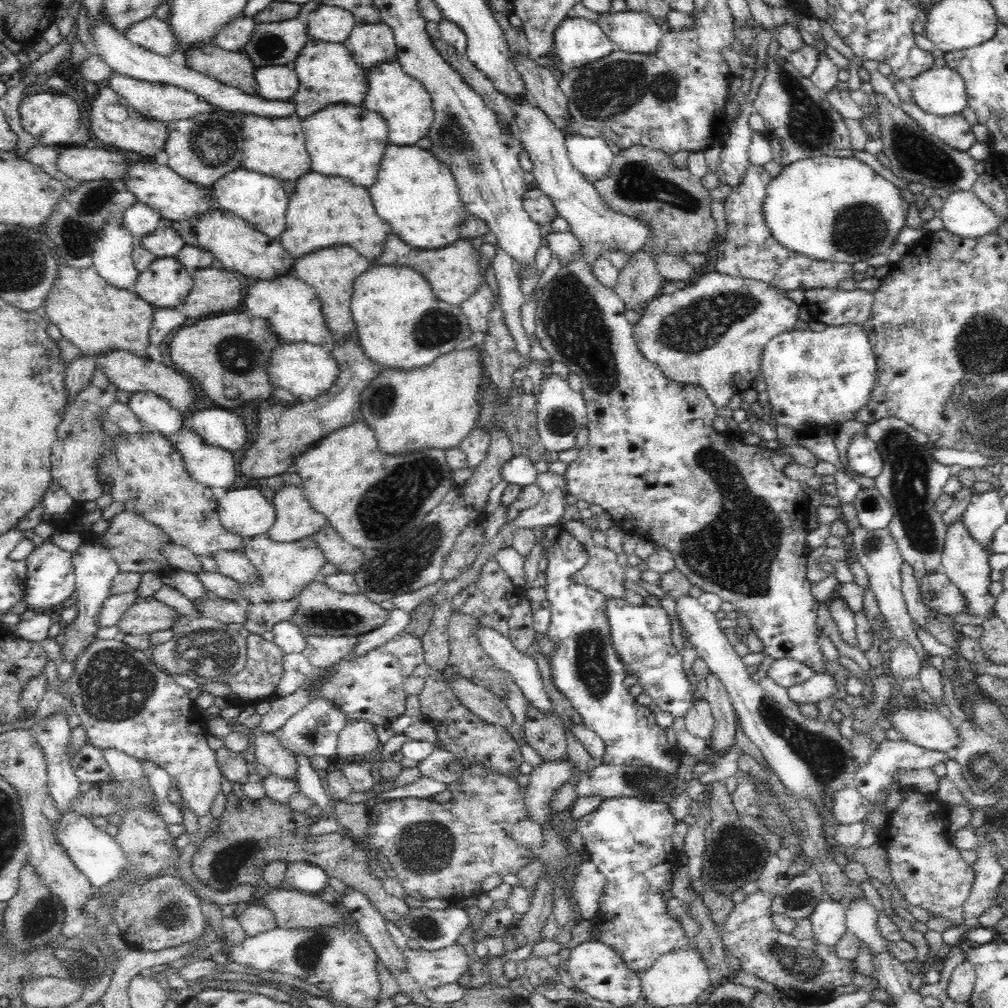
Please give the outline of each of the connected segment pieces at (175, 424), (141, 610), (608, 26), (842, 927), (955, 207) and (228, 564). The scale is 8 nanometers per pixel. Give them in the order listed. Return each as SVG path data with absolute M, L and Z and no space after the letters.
M152 392L132 393L127 404L149 432L163 434L168 440L182 425L182 413L167 400Z
M138 597L136 602L129 606L124 614L120 617L117 622L119 628L120 637L124 634L130 634L134 636L138 635L151 635L152 633L168 630L172 625L175 624L175 618L178 617L177 610L172 607L148 597Z
M606 12L597 22L617 50L627 53L654 54L663 37L659 24L648 13Z
M824 894L824 898L809 917L812 921L814 941L818 945L834 947L847 930L844 907L830 895Z
M972 189L951 191L936 215L944 221L944 230L961 238L979 238L997 232L1005 224Z
M244 551L216 552L216 554L212 554L212 558L216 561L217 572L220 574L234 579L237 583L257 582L257 568Z

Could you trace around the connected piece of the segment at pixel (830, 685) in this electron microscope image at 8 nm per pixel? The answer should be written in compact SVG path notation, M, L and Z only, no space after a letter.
M832 671L824 672L824 674L814 673L807 682L788 688L788 696L796 706L819 704L840 694L836 683Z

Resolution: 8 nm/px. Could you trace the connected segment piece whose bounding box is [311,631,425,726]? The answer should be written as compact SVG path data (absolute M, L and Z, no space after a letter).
M402 632L388 642L353 658L339 659L332 670L314 668L317 686L313 688L312 700L325 698L334 709L341 710L347 722L366 721L372 725L389 726L399 716L405 715L407 695L403 684L418 664L425 662L423 642L414 634Z

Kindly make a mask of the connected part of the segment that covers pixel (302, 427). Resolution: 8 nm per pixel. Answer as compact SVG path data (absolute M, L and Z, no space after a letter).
M355 331L348 334L344 340L338 341L331 354L340 367L340 374L336 376L336 382L324 394L310 399L306 404L296 401L292 408L275 404L268 410L260 410L258 438L248 448L250 452L246 452L246 456L240 462L242 474L250 478L268 478L276 474L282 476L282 472L286 472L292 462L305 450L312 448L330 432L344 428L358 420L360 394L368 386L368 382L376 378L382 368L361 350Z

